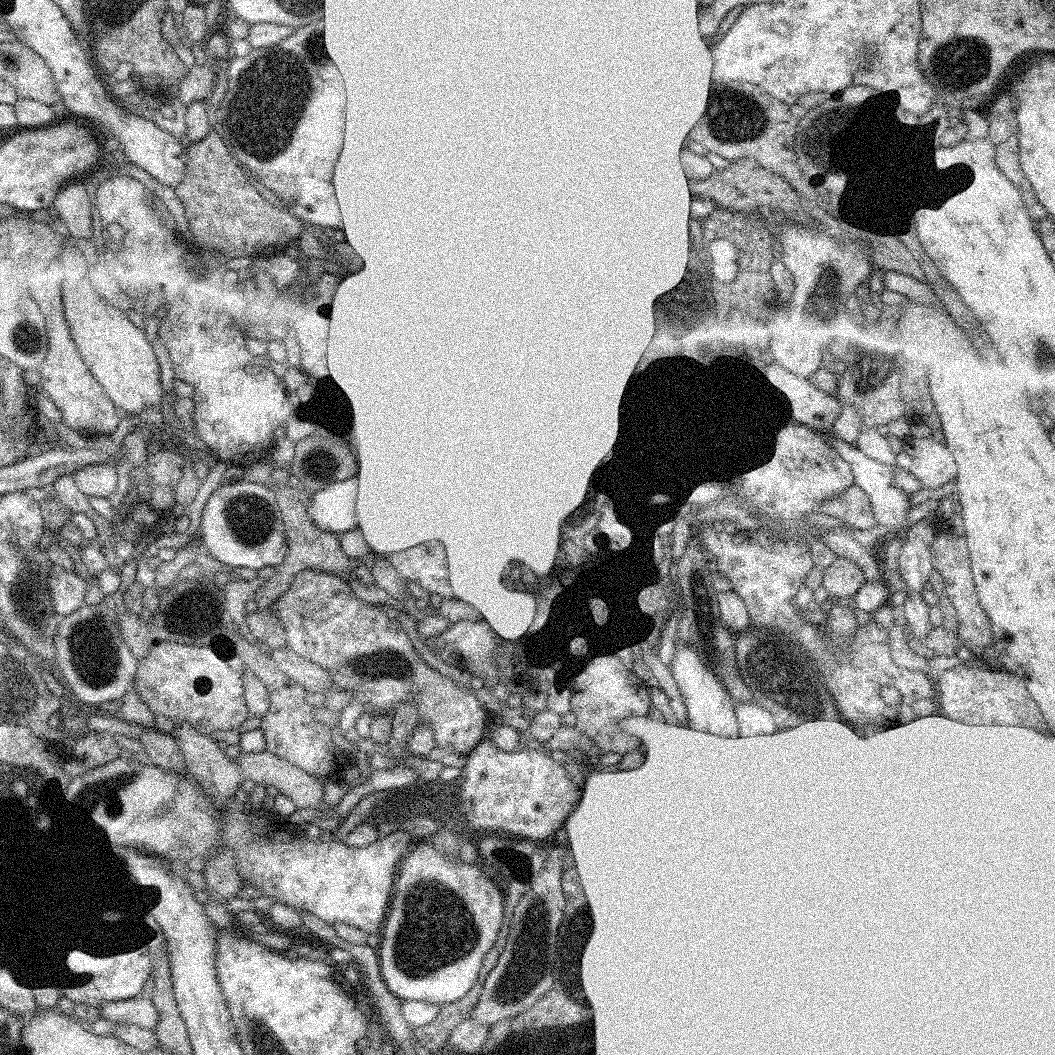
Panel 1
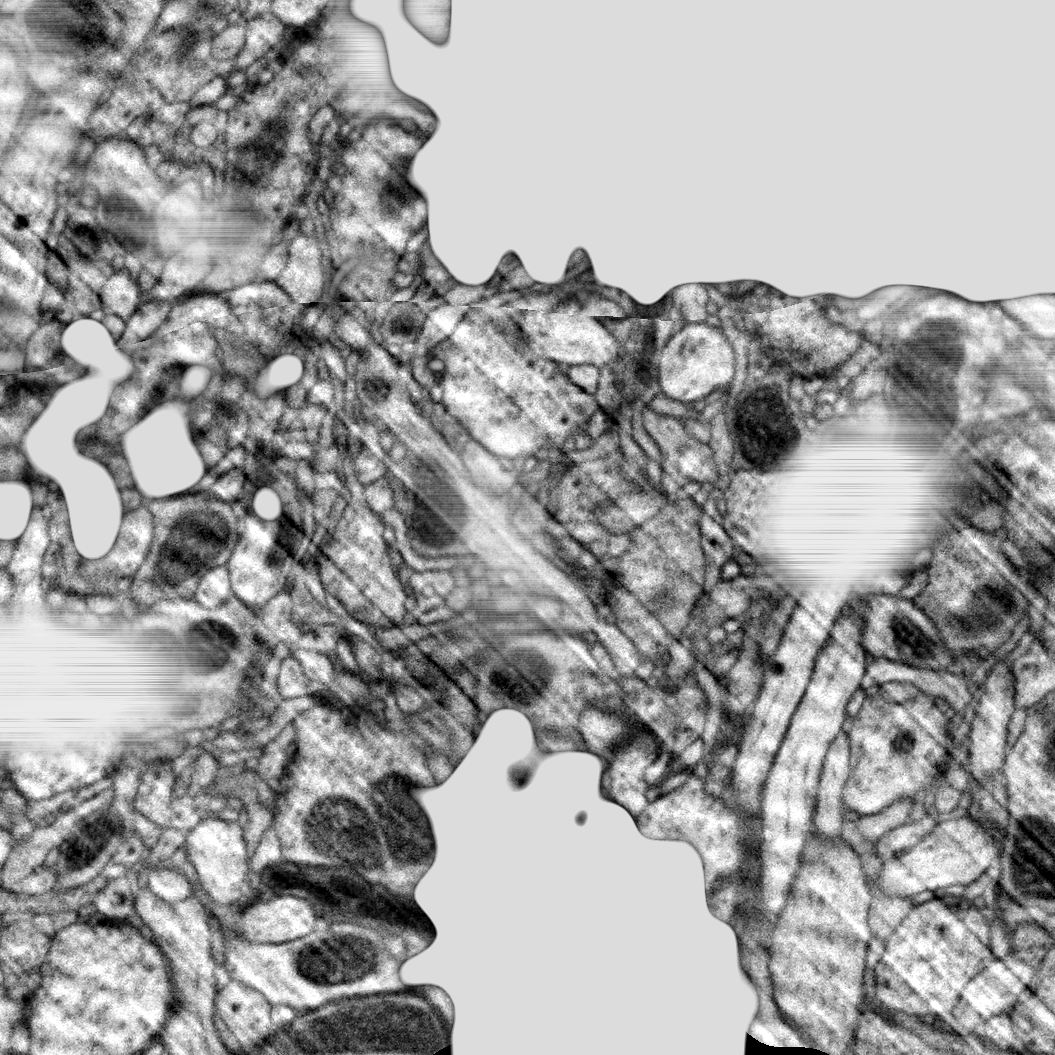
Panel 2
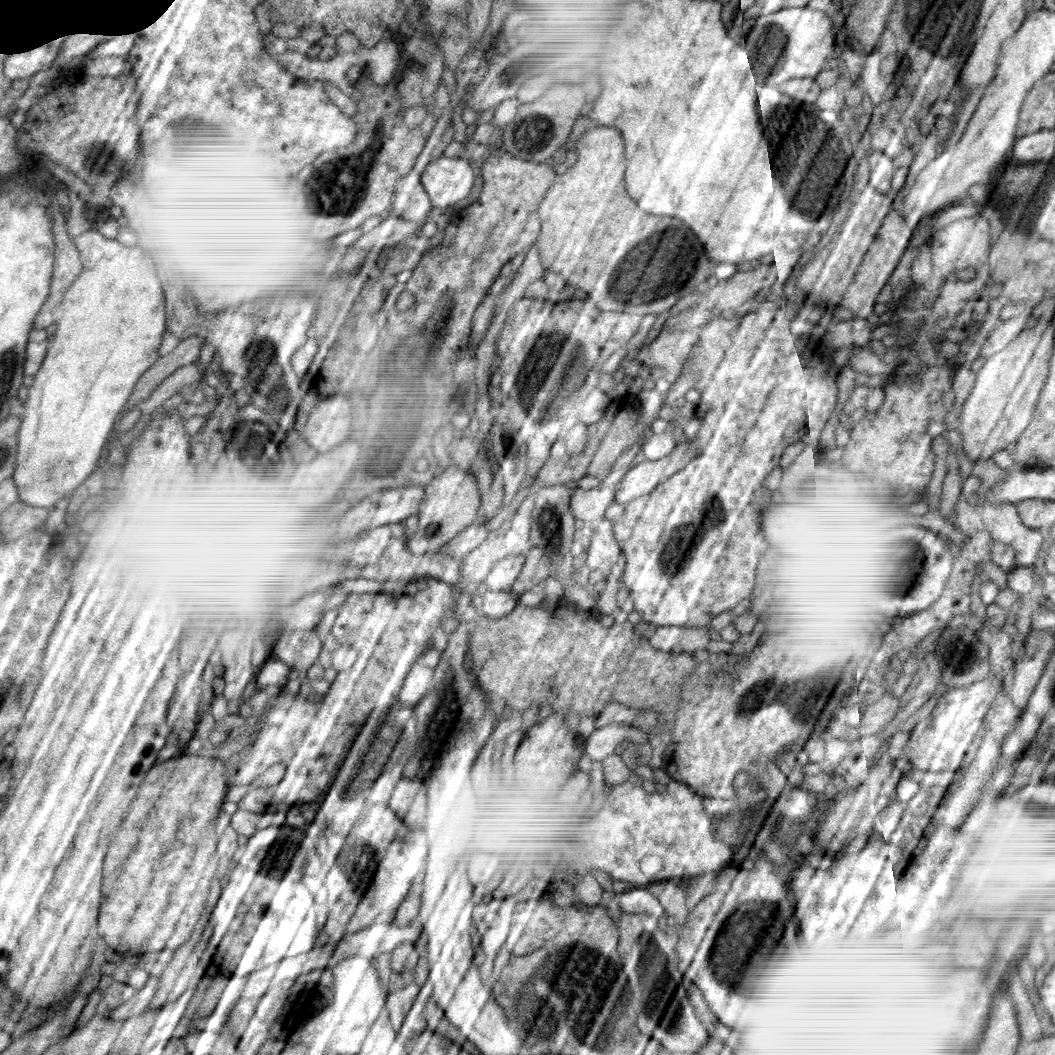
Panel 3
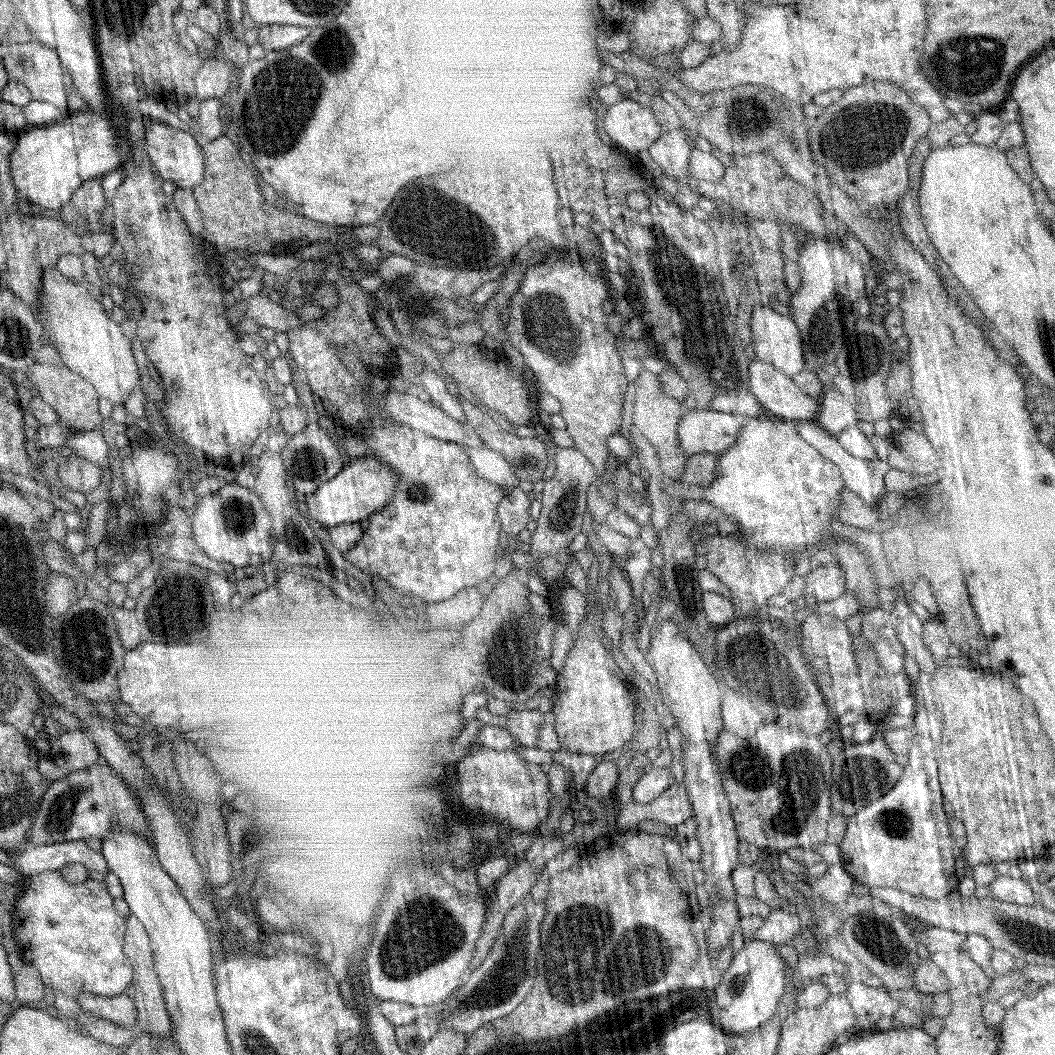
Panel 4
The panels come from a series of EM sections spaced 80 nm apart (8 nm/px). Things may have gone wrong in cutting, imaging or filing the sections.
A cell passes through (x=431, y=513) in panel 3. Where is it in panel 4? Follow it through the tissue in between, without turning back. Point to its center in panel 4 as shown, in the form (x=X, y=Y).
(x=656, y=416)

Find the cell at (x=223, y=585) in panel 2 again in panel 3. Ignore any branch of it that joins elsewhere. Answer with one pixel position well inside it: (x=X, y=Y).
(x=409, y=797)

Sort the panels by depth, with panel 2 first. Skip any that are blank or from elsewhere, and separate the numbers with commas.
2, 4, 1, 3

